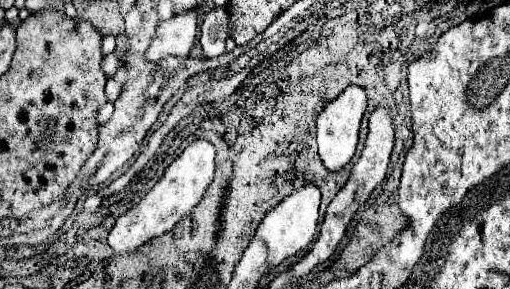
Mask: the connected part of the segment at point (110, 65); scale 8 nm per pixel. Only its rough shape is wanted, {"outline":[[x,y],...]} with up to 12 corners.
{"outline":[[115,53],[103,57],[103,73],[107,79],[115,77],[123,63]]}

